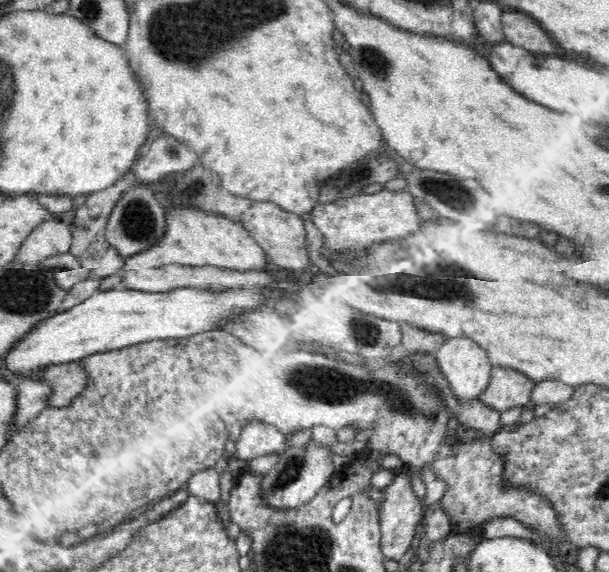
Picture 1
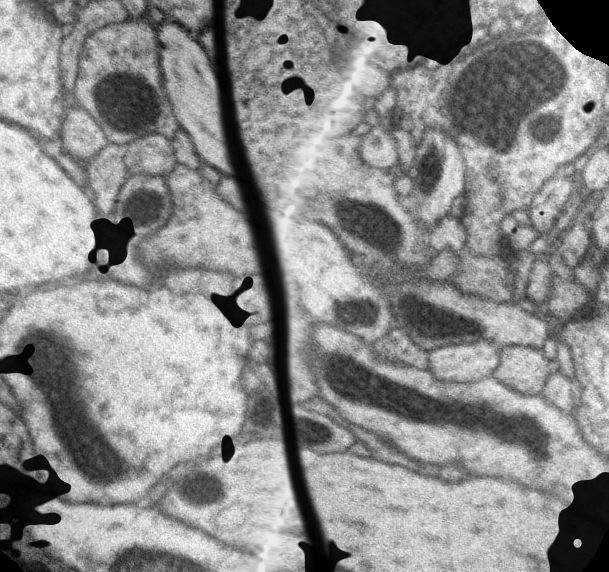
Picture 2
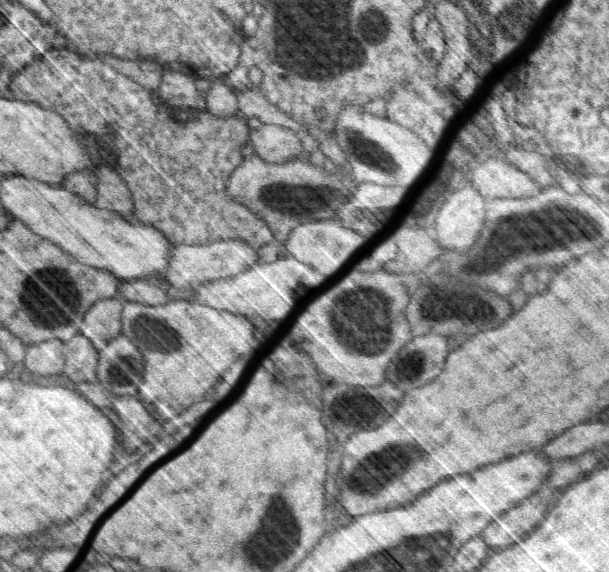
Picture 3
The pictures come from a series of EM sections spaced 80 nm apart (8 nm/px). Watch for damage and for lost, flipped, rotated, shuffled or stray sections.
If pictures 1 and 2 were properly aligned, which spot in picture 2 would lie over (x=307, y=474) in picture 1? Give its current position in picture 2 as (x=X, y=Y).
(x=441, y=167)

